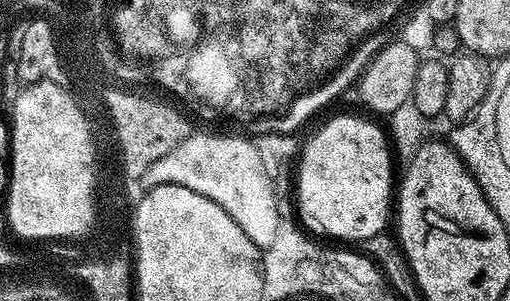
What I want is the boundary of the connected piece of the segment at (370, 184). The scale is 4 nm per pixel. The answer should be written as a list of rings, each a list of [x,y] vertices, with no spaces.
[[[339,115],[331,119],[301,151],[299,165],[299,215],[300,224],[312,236],[328,235],[331,239],[356,239],[362,241],[384,234],[387,214],[393,211],[393,183],[391,187],[391,159],[393,151],[388,136],[375,123],[358,119],[355,115]]]

